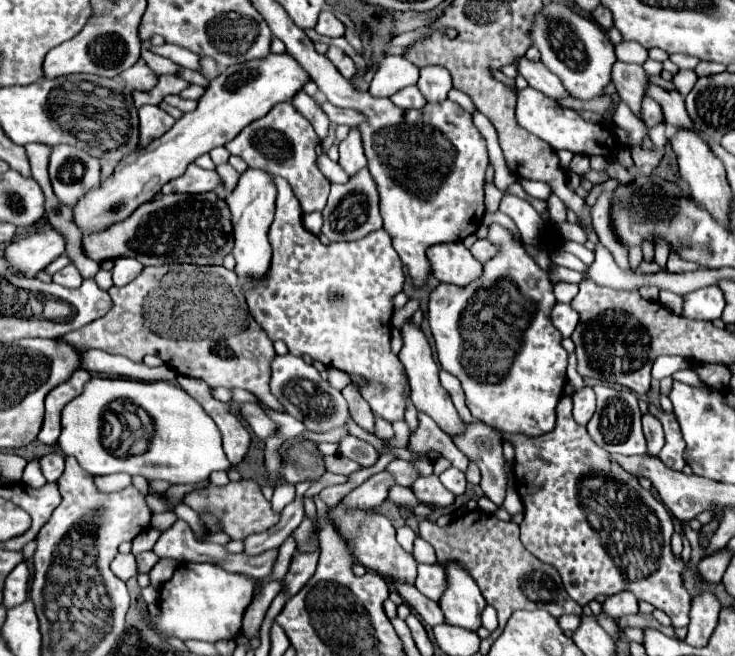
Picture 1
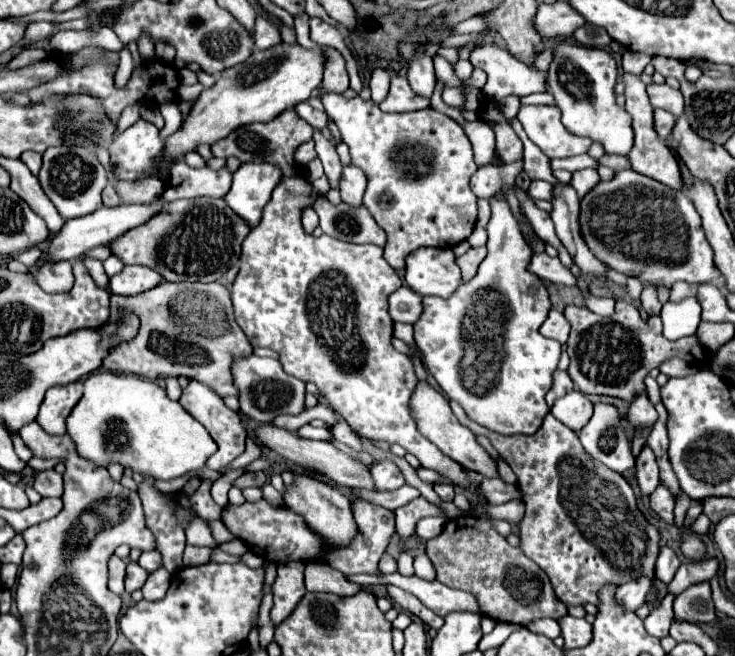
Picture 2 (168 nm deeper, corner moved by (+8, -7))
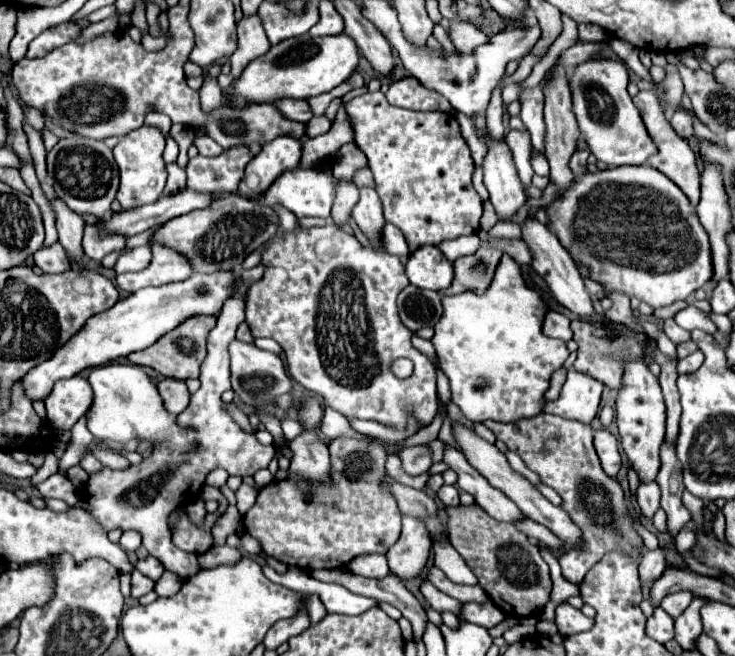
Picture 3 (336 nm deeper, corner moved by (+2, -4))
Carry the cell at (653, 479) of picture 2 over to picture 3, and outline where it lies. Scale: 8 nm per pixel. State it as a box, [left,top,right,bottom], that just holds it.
[637,483,659,519]

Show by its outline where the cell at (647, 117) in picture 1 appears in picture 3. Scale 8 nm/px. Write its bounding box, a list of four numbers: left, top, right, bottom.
[669,111,693,139]

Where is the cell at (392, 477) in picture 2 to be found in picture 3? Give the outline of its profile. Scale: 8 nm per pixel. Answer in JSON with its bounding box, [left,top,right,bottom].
[399,445,433,475]

